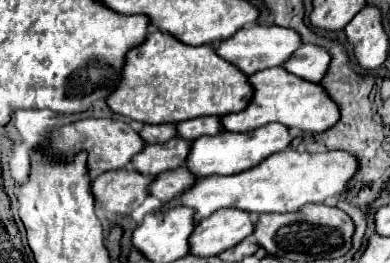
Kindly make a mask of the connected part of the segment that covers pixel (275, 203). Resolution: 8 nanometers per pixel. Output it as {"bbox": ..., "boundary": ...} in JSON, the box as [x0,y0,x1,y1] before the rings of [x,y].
{"bbox":[166,150,360,222],"boundary":[[[282,150],[266,158],[256,168],[244,170],[232,176],[208,176],[196,180],[196,184],[186,190],[180,198],[166,204],[166,208],[184,204],[196,210],[196,222],[210,216],[220,208],[240,208],[252,214],[266,212],[298,212],[306,204],[324,202],[328,196],[342,194],[348,188],[348,182],[356,176],[360,162],[354,154],[344,150],[328,150],[328,152],[294,152]]]}

